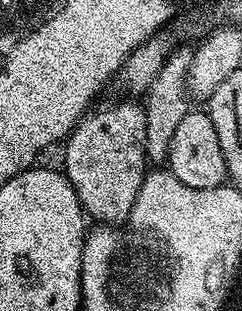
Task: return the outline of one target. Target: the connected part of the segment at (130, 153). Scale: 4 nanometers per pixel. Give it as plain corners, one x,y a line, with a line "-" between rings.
139,103
112,104
109,108
100,108
97,112
89,111
72,129
67,137
64,148
64,165
62,171
68,181
74,186
84,211
100,224
120,226
128,219
134,210
140,187
146,175
146,157
144,143
146,142
146,114

